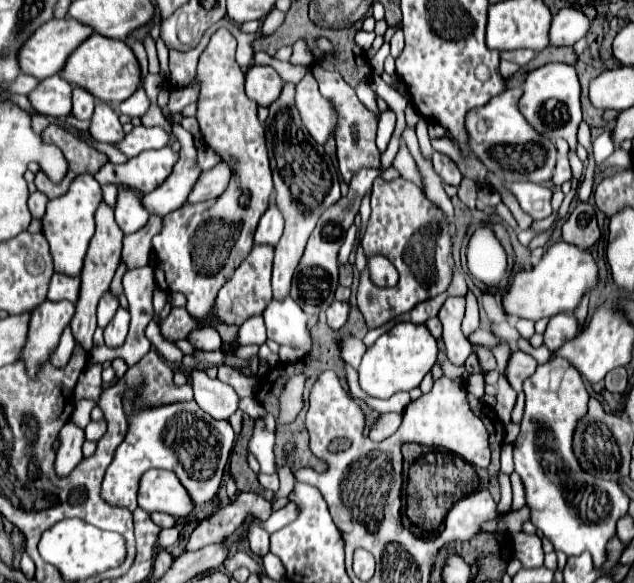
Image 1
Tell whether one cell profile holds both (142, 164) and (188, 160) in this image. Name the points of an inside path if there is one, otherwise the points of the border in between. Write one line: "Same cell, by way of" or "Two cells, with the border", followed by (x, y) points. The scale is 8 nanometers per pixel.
Two cells, with the border (142, 196), (155, 191), (169, 178), (176, 162), (179, 161), (180, 153)

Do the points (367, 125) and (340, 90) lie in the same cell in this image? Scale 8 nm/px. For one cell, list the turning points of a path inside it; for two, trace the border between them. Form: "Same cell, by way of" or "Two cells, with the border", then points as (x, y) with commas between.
Same cell, by way of (352, 110)

